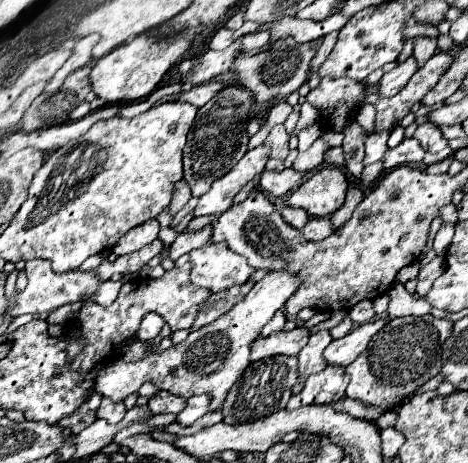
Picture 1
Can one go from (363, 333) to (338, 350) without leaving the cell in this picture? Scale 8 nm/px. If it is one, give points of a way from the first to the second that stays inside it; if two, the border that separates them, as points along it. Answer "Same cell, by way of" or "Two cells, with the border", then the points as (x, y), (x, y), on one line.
Same cell, by way of (350, 346)

